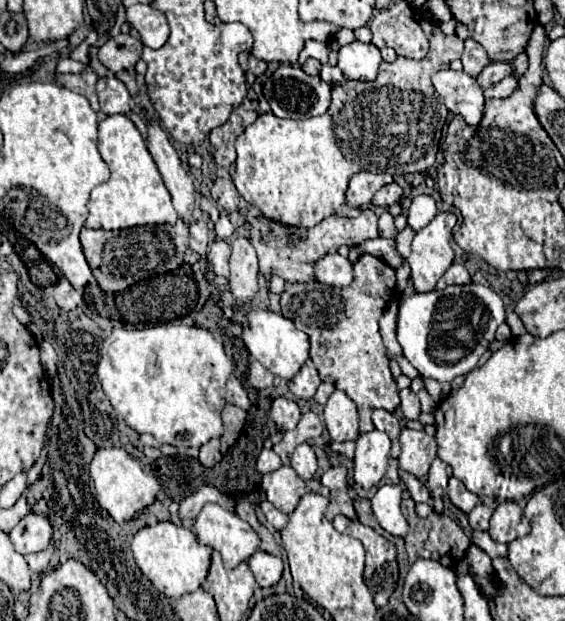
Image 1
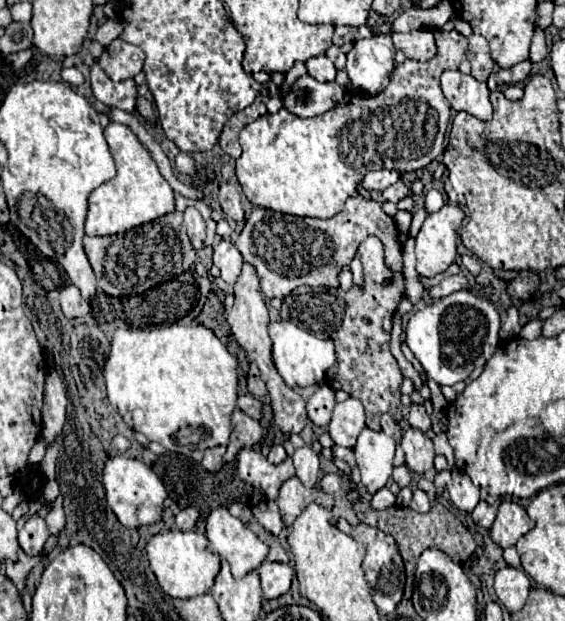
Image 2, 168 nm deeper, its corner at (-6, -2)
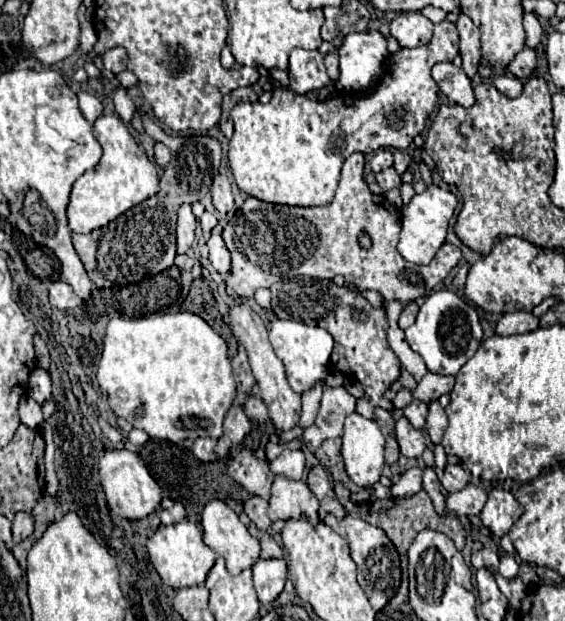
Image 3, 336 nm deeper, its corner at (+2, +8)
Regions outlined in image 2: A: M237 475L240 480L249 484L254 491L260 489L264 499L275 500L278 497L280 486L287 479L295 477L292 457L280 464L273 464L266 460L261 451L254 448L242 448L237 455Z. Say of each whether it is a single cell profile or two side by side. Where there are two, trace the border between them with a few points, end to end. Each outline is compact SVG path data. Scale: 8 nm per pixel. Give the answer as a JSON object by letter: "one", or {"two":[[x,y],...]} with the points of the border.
{"A":"one"}

